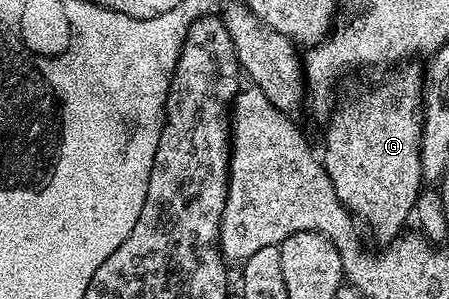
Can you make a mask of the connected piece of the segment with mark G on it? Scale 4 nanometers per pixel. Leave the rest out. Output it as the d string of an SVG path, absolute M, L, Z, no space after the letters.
M405 64L386 74L389 75L382 82L347 99L341 107L338 105L332 111L333 123L325 134L325 154L323 153L325 171L331 176L339 200L350 214L359 219L364 229L365 226L369 229L370 236L378 238L381 244L392 242L406 229L405 221L408 218L410 221L423 189L421 129L425 123L426 79L423 77L422 67L420 70L417 64Z

